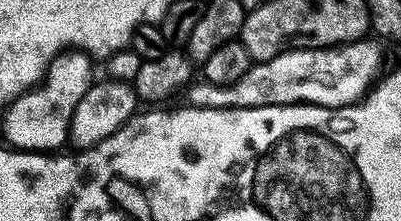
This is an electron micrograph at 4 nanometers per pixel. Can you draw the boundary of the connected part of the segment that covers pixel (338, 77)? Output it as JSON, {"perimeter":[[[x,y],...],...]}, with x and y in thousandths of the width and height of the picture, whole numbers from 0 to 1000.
{"perimeter":[[[938,176],[878,186],[868,204],[835,204],[820,222],[723,222],[716,240],[693,249],[671,276],[641,276],[594,357],[571,385],[546,385],[506,357],[481,362],[466,389],[466,471],[484,493],[631,493],[666,475],[800,475],[840,493],[855,475],[880,475],[928,398],[948,312],[948,204]]]}

